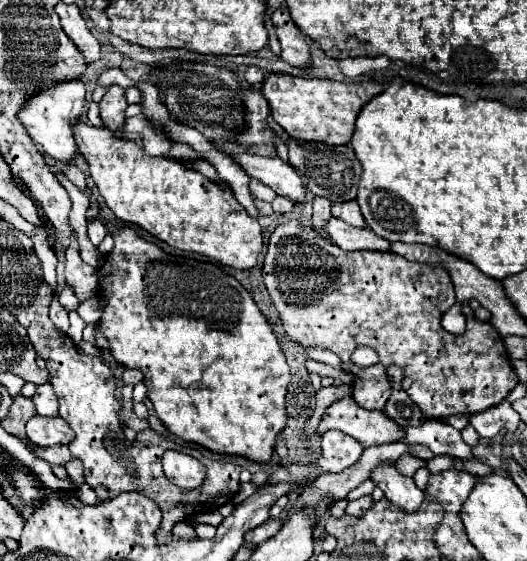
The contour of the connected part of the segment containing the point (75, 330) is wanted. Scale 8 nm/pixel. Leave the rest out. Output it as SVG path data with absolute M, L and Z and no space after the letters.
M71 311L71 313L68 313L68 316L71 325L66 334L75 344L77 344L78 341L82 339L82 331L86 324L82 321L76 311Z

